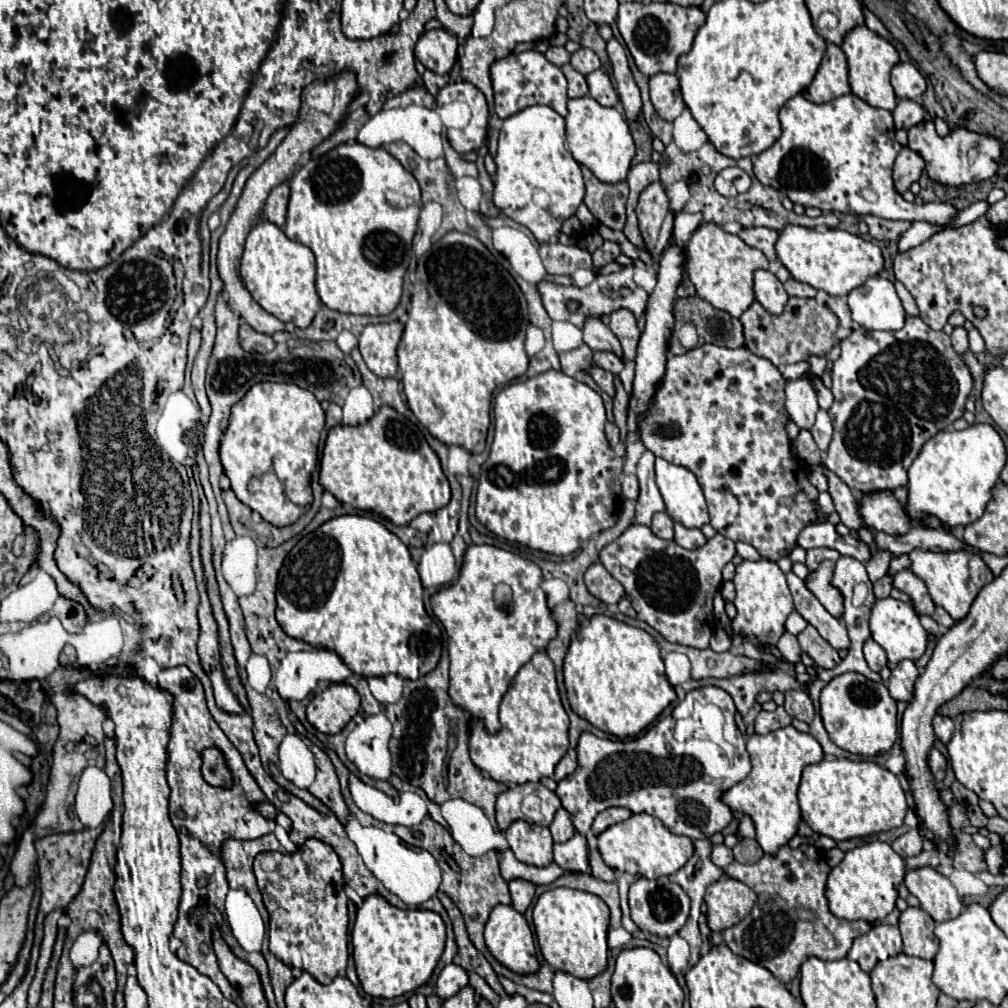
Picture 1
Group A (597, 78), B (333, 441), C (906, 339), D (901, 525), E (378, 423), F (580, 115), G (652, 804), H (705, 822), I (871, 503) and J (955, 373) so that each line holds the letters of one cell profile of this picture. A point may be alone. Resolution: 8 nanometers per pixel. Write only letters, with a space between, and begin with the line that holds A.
A
B E
C J
D I
F
G H

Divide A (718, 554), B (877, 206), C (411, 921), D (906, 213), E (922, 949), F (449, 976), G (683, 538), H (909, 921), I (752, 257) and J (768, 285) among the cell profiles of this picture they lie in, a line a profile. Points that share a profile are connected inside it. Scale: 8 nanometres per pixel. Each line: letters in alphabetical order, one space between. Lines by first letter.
A
B D
C
E H
F
G
I
J

